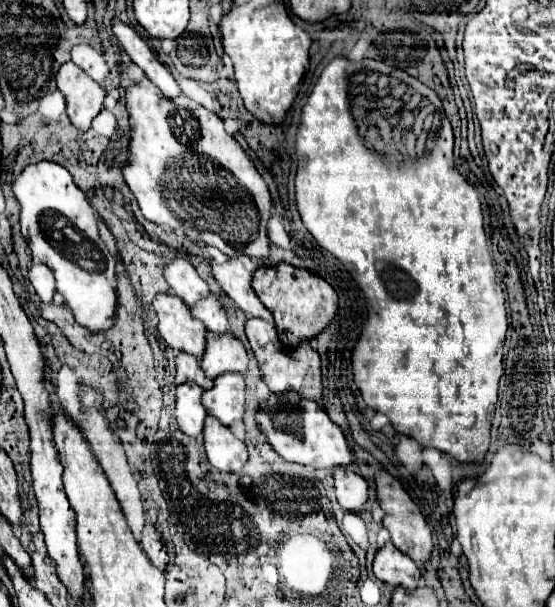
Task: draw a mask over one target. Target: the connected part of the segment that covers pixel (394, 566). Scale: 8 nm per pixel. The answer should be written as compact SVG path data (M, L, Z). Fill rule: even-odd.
M388 541L376 553L374 575L388 585L394 585L394 587L400 585L406 589L416 589L418 579L420 579L420 569L408 555L398 551L398 547Z

